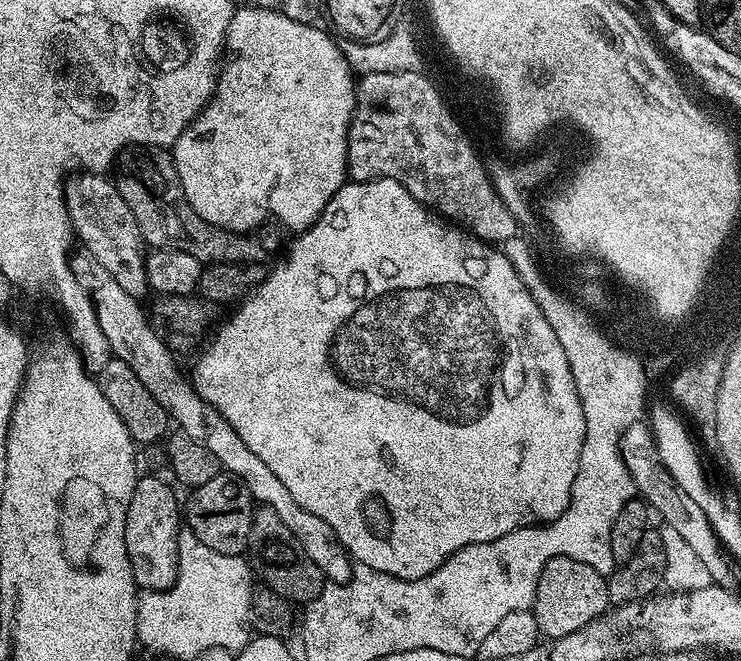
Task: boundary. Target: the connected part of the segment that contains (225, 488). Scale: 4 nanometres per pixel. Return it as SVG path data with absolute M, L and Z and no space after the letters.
M220 470L214 478L210 478L210 482L202 482L202 486L191 489L187 495L188 505L183 505L182 516L194 538L198 538L202 546L218 550L218 554L241 555L248 547L254 511L254 501L247 484Z

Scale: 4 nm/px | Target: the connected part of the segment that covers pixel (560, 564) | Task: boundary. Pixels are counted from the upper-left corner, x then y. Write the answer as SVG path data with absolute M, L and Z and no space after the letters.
M565 556L550 558L546 566L542 566L538 590L530 609L538 622L541 637L549 641L566 638L566 634L574 634L588 624L595 624L609 608L608 581L605 573L594 570L594 566L586 566L586 562Z

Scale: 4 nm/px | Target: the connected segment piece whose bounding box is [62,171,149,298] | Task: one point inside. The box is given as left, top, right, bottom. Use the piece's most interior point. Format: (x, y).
(102, 221)

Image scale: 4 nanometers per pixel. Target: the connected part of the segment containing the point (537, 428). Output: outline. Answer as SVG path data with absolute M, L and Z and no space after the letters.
M385 176L381 180L345 182L338 190L338 194L330 198L320 217L295 239L296 241L288 248L288 257L273 272L271 269L265 275L264 281L243 301L244 305L241 303L235 309L237 312L224 325L221 323L211 333L210 339L199 349L195 357L196 365L193 366L192 372L190 371L192 387L196 389L196 393L211 408L218 410L218 414L226 418L226 422L230 422L234 434L238 434L238 438L242 438L242 442L246 442L246 446L250 446L250 450L254 450L254 454L258 454L258 458L262 458L262 462L270 466L271 472L280 479L282 486L290 490L294 502L298 502L302 510L310 510L310 514L318 514L318 518L322 518L322 522L330 526L341 548L346 549L355 563L365 564L379 572L396 576L400 580L417 580L430 575L434 570L438 570L438 566L442 566L442 562L446 562L455 552L466 546L494 542L519 528L530 528L557 520L572 500L572 487L574 478L578 474L582 442L586 438L586 418L582 410L582 402L578 398L578 390L574 386L574 374L570 370L570 362L566 362L566 350L562 350L558 342L558 334L554 334L550 322L546 322L538 302L532 297L530 290L526 290L522 278L518 278L514 266L504 257L503 251L499 247L479 240L471 232L425 208L402 185Z

